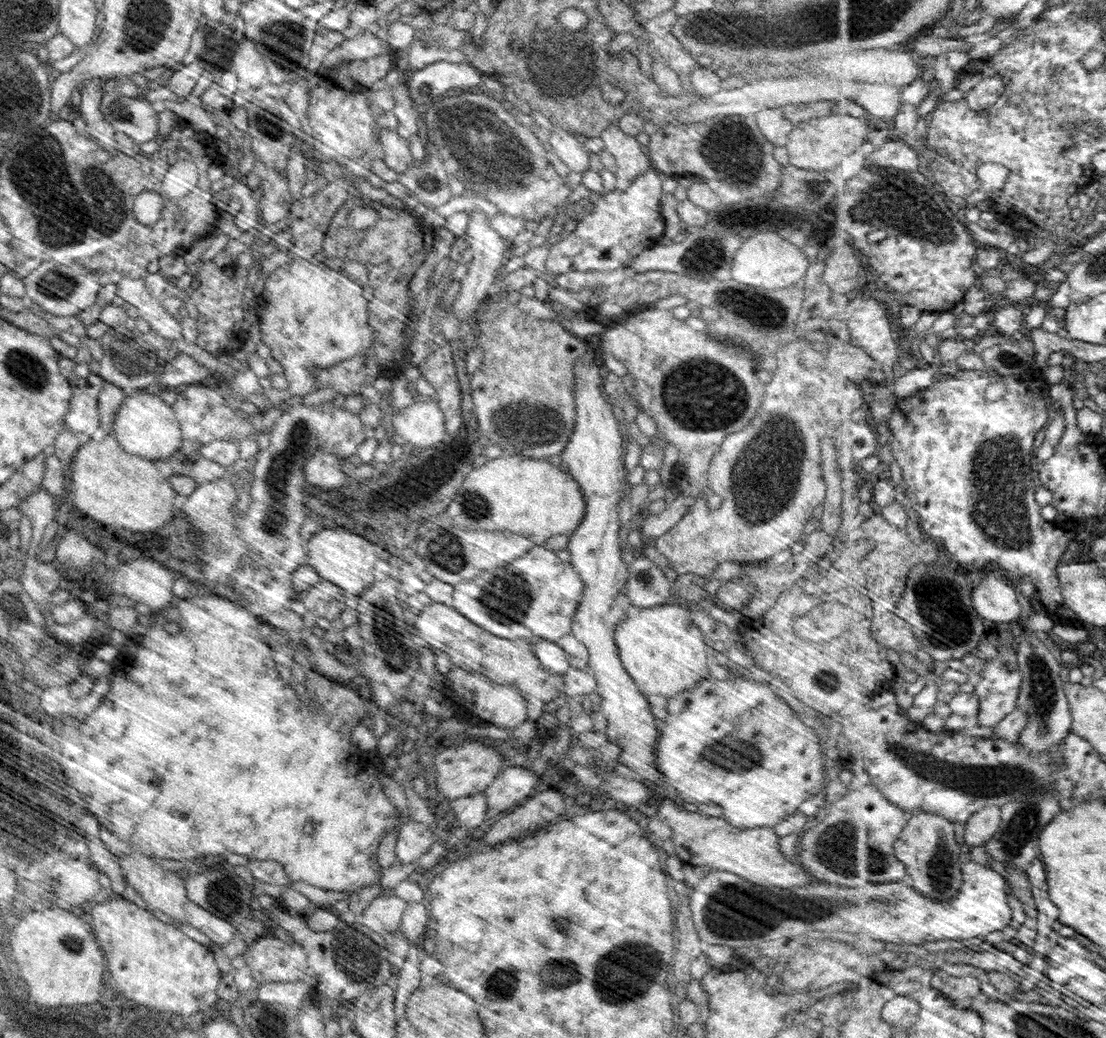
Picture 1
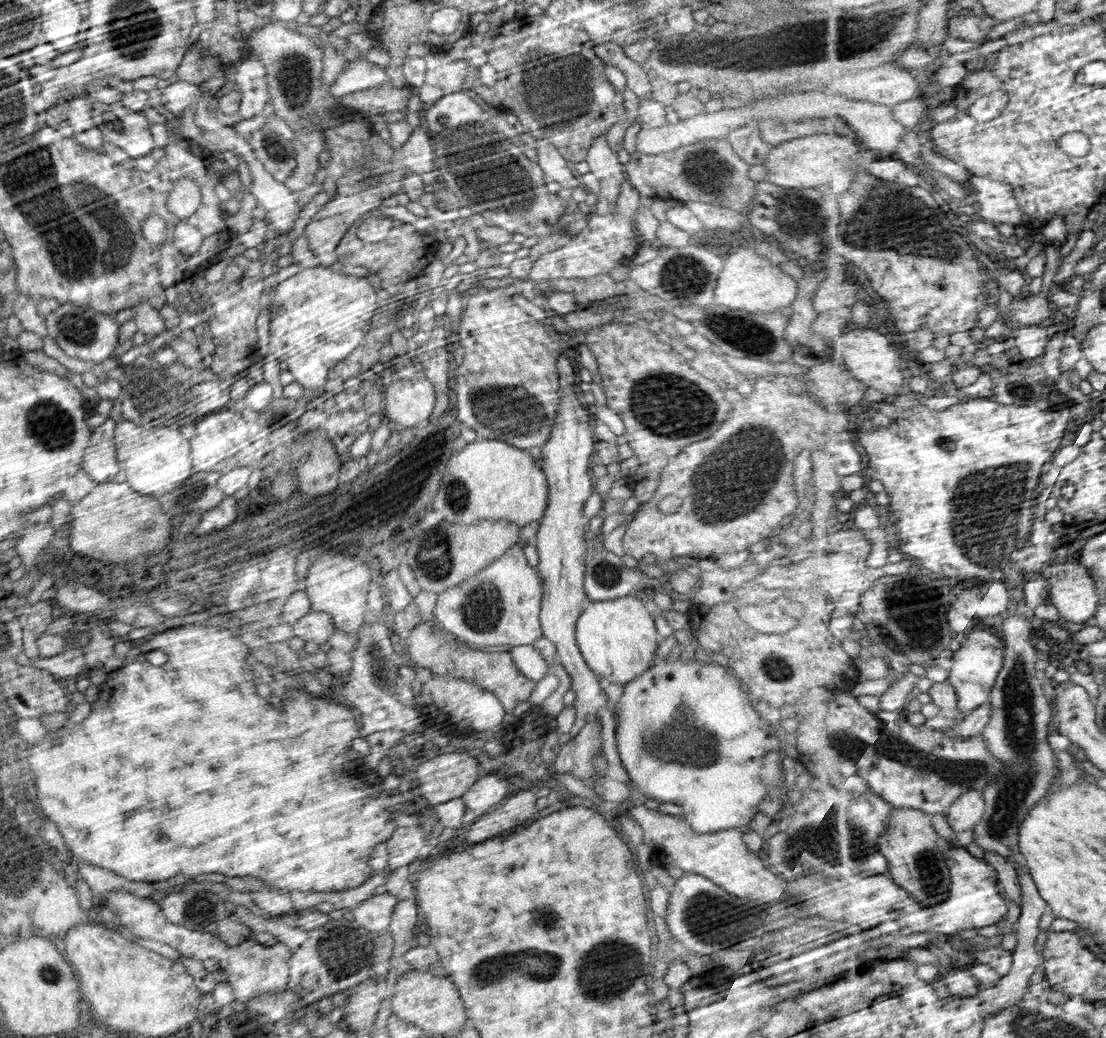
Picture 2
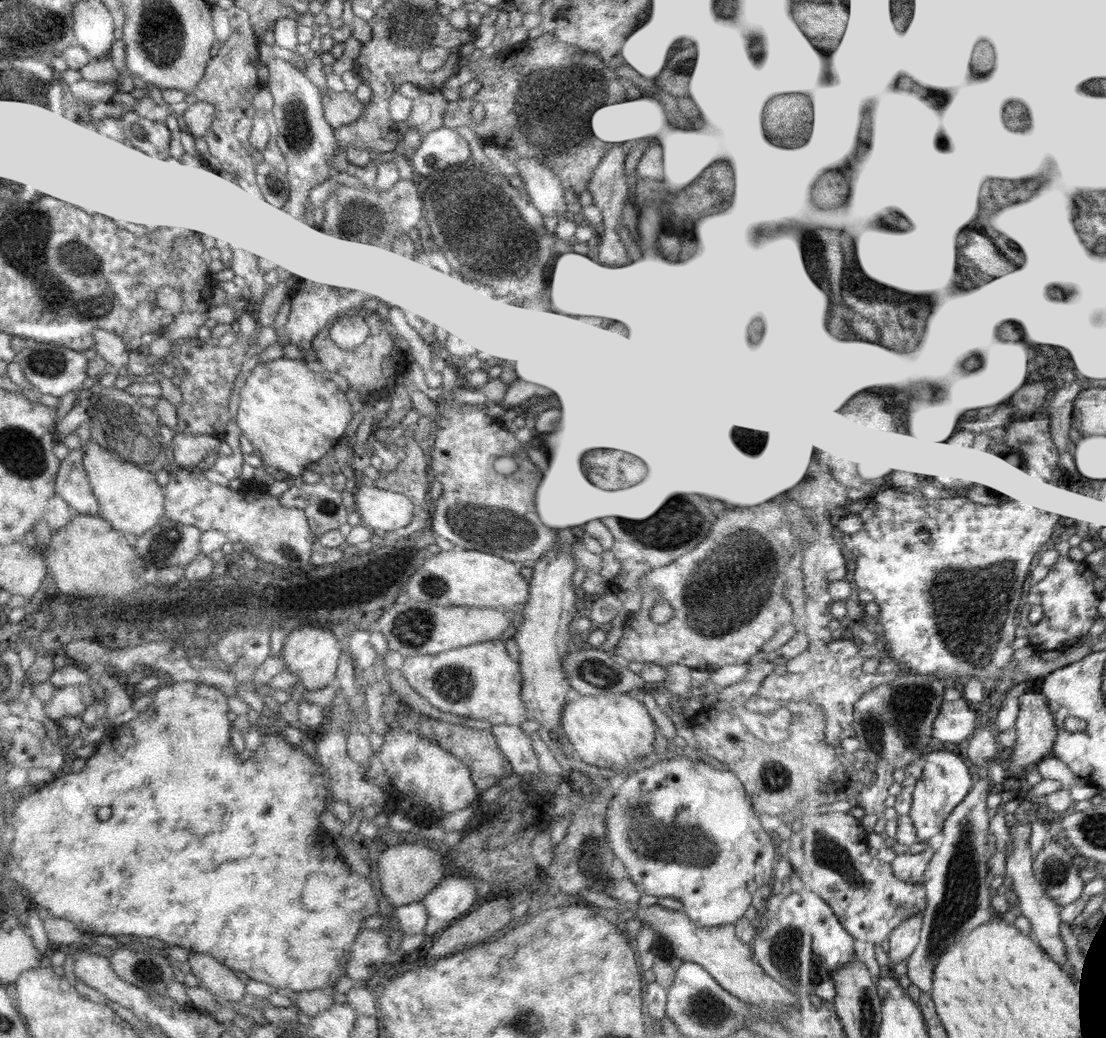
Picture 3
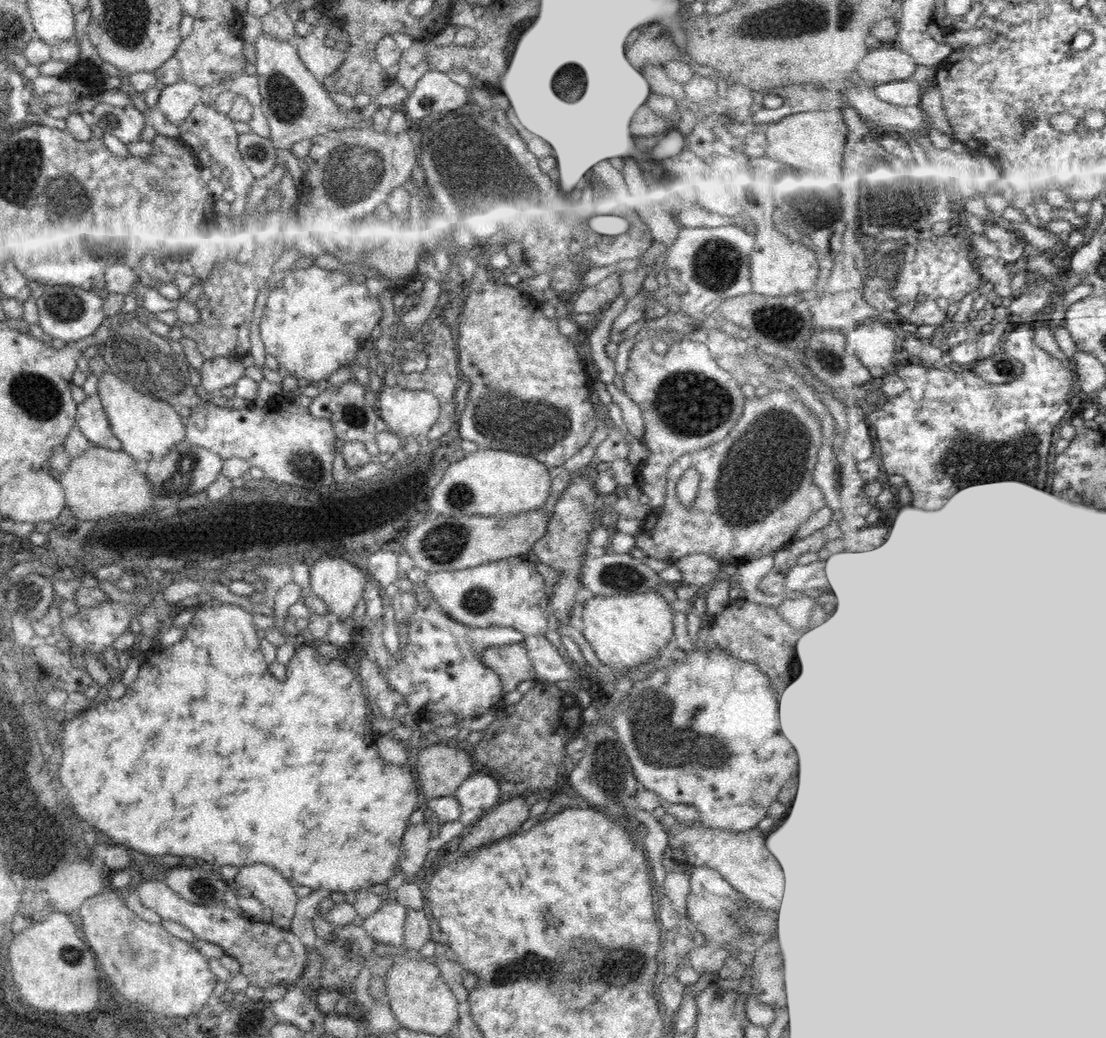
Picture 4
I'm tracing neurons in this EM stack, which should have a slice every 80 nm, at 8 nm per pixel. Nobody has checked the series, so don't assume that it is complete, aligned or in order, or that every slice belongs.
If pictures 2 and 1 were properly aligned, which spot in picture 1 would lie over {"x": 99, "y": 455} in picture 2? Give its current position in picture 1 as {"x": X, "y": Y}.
{"x": 78, "y": 406}

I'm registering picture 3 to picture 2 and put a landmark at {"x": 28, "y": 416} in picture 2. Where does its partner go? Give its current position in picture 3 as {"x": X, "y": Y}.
{"x": 0, "y": 440}

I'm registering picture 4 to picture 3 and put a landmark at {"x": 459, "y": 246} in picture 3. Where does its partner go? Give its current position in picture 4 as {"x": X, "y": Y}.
{"x": 457, "y": 188}

